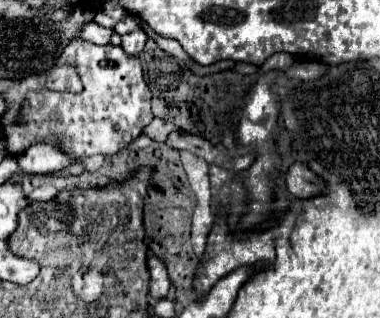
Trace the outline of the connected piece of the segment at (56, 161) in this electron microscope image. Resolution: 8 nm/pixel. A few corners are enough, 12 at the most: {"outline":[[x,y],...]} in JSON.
{"outline":[[58,137],[34,143],[16,159],[20,169],[46,175],[76,161],[58,149]]}

